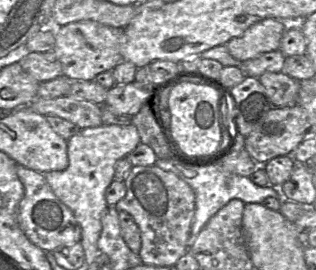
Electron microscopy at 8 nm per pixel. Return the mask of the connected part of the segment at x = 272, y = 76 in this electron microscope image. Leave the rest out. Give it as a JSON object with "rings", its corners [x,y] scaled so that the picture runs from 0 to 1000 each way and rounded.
{"rings":[[[839,267],[816,293],[870,396],[899,400],[940,385],[949,300],[896,267]]]}

